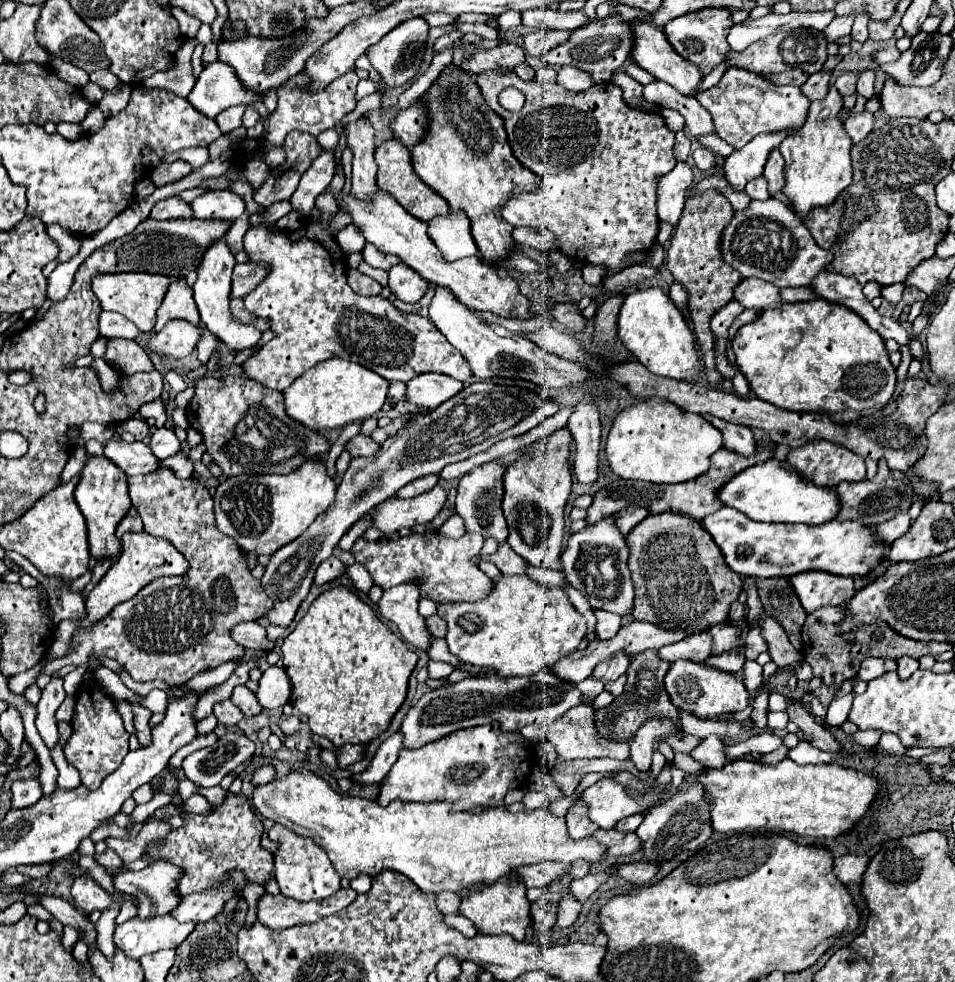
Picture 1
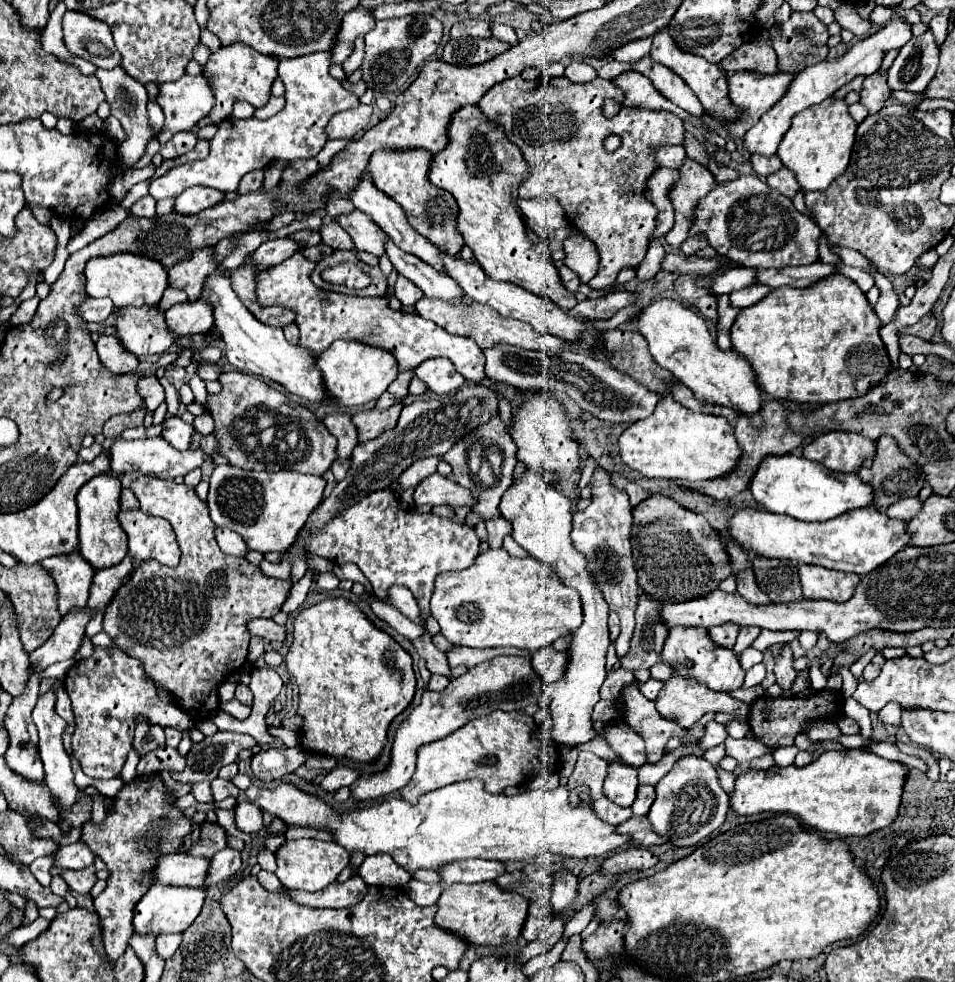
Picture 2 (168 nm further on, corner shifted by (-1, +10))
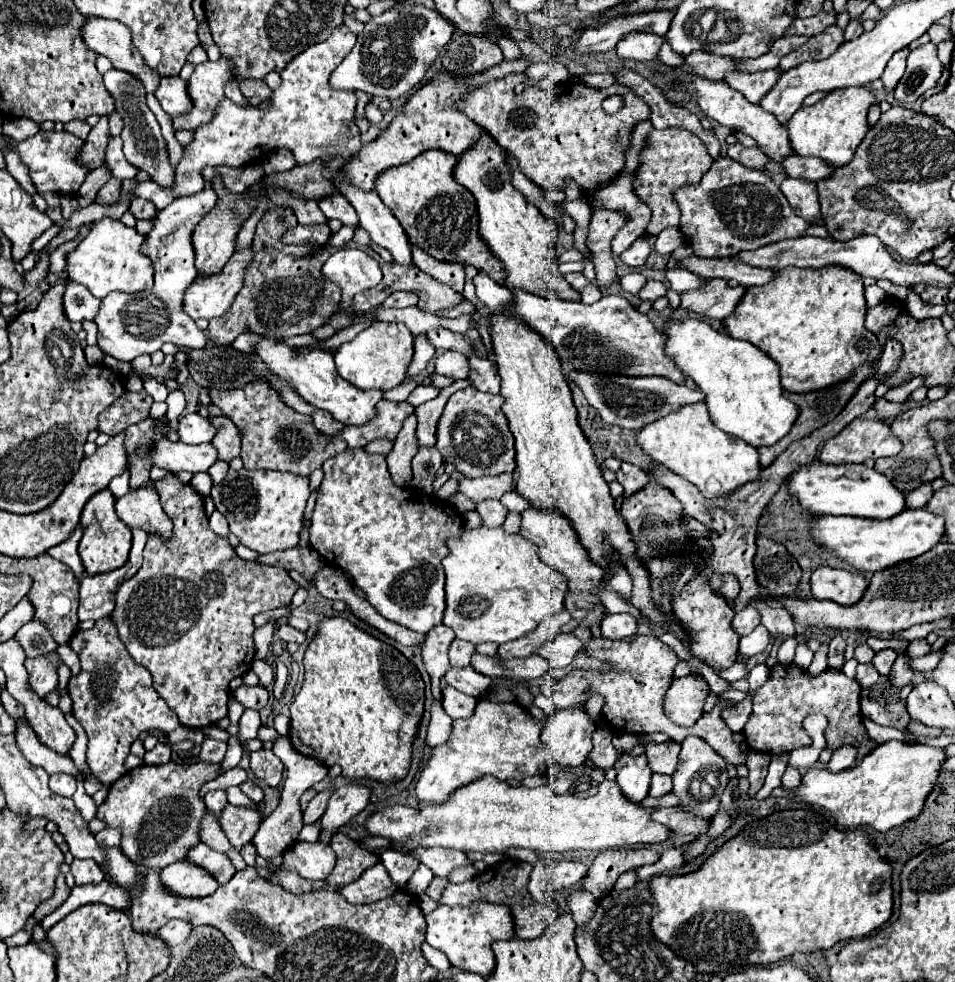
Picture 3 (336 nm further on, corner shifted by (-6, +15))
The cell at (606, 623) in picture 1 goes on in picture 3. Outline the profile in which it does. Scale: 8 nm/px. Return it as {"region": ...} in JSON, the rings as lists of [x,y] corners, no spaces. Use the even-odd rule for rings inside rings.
{"region":[[[610,614],[602,622],[602,638],[626,640],[636,634],[636,618],[632,614]]]}

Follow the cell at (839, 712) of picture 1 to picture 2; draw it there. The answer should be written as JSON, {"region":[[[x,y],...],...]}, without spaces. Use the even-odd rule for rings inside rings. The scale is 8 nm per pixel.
{"region":[[[870,649],[863,657],[859,658],[855,663],[850,666],[851,673],[856,677],[861,677],[864,668],[870,662],[871,659],[876,655],[877,651]]]}

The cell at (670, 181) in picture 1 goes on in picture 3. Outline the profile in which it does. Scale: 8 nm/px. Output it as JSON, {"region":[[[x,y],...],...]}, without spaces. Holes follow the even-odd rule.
{"region":[[[640,236],[626,252],[620,254],[620,260],[622,260],[624,264],[628,264],[628,266],[642,266],[648,256],[650,256],[648,236]]]}

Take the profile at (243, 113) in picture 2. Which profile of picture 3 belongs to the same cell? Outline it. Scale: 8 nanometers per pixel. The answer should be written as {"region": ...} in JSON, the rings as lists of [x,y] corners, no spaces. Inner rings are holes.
{"region":[[[228,82],[228,84],[224,86],[224,94],[226,94],[226,98],[230,98],[230,100],[236,102],[236,104],[248,104],[246,98],[242,96],[242,92],[240,92],[240,88],[238,88],[236,82]]]}

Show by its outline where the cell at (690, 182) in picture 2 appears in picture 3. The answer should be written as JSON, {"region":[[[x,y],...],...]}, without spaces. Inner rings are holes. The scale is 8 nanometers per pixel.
{"region":[[[684,128],[650,130],[648,140],[644,142],[644,148],[640,152],[640,168],[632,182],[636,196],[652,210],[652,218],[644,230],[646,234],[656,236],[660,230],[680,224],[680,212],[676,204],[672,204],[672,192],[684,184],[696,184],[696,180],[700,180],[704,172],[708,172],[710,164],[712,164],[712,156],[708,154],[702,140],[692,132]]]}

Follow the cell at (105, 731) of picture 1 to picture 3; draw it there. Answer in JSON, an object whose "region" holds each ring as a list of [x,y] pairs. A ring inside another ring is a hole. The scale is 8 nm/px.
{"region":[[[110,616],[96,620],[90,630],[76,630],[68,642],[78,654],[82,670],[70,678],[68,694],[72,698],[72,714],[82,724],[88,736],[88,766],[104,786],[110,786],[126,774],[124,760],[130,754],[132,742],[144,730],[172,732],[180,726],[176,712],[168,708],[152,688],[152,676],[144,666],[138,666],[122,640]]]}

